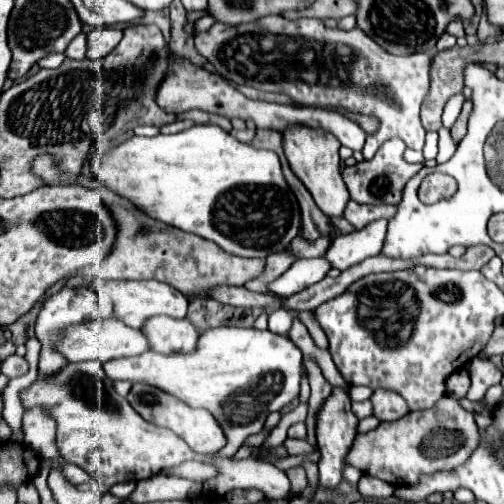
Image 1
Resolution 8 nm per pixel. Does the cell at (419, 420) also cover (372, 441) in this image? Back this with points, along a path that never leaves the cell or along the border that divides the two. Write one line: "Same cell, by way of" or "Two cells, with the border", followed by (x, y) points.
Same cell, by way of (422, 424)

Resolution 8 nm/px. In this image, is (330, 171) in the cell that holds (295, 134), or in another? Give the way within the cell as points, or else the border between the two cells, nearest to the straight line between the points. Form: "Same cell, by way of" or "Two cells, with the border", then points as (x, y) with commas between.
Same cell, by way of (317, 173)

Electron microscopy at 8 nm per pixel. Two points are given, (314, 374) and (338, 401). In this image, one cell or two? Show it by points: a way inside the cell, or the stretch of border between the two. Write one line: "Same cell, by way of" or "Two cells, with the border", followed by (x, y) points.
Two cells, with the border (316, 447), (316, 413), (320, 410), (321, 404), (324, 402), (324, 399), (326, 399), (326, 397), (329, 397), (330, 393), (332, 393), (333, 387)

